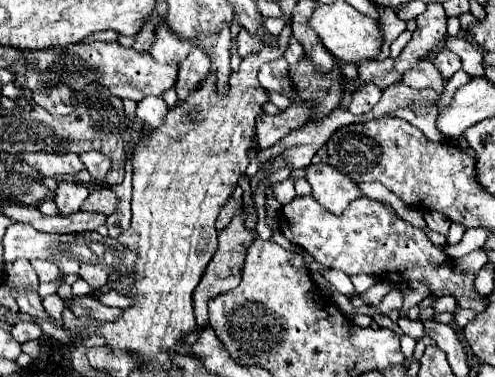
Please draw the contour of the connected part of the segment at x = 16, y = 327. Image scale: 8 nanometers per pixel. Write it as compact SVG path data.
M18 321L12 325L10 333L18 343L24 343L30 339L38 339L42 335L42 329L34 321Z

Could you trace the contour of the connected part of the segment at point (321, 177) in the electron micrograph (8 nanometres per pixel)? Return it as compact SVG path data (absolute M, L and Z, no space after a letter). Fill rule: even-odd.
M326 163L306 167L306 179L312 185L314 199L336 215L340 215L352 199L364 197L352 179Z

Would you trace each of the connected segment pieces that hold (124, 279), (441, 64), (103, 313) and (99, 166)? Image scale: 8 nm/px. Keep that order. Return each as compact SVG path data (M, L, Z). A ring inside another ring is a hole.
M14 223L6 229L4 235L4 259L8 263L14 263L16 259L44 259L50 263L56 263L62 273L66 275L78 275L82 277L94 291L102 287L110 287L118 291L120 295L132 295L132 281L134 281L134 265L136 255L134 251L128 251L112 237L102 237L96 231L82 231L80 235L52 235L52 233L40 233L30 225ZM118 271L120 277L116 281L110 281L110 275Z
M442 47L442 49L436 53L436 57L432 59L432 63L438 67L438 71L440 71L446 79L450 79L454 73L462 68L460 57L458 57L456 53L452 53L450 49L446 49L446 47Z
M78 297L72 303L66 301L66 305L70 305L70 309L72 309L72 313L76 317L94 317L94 319L100 319L100 321L116 321L120 317L120 313L122 313L120 309L100 305L92 297Z
M88 151L88 153L80 153L80 159L96 181L104 181L104 177L110 169L110 159L106 155L102 155L98 151Z

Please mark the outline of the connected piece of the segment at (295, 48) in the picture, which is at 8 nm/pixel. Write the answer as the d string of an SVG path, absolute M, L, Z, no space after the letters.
M292 37L290 39L290 47L286 49L286 53L284 53L284 57L286 57L286 61L290 63L290 65L296 65L296 63L300 63L300 59L302 59L302 55L304 55L304 49L302 49L302 45Z

